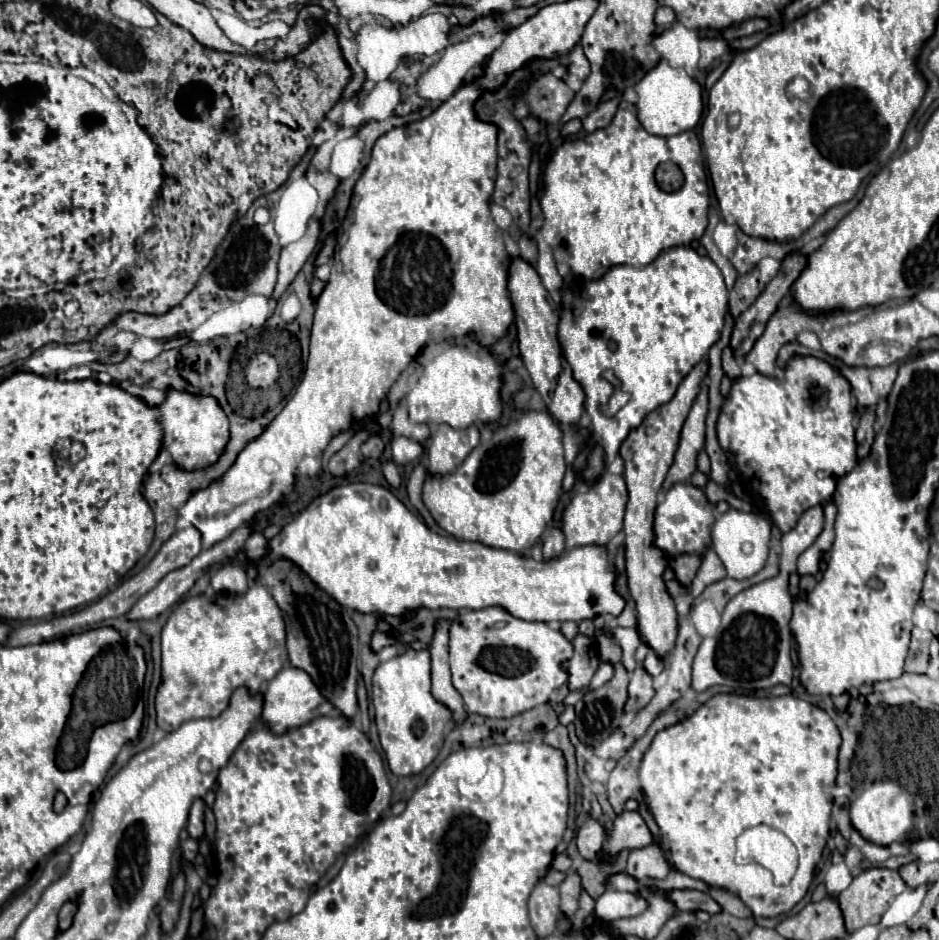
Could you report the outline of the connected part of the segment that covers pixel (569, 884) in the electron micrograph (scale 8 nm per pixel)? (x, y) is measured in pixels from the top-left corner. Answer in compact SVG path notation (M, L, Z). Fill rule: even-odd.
M568 873L564 883L558 887L558 891L560 891L560 899L562 899L560 909L570 919L578 909L578 897L580 897L580 891L582 891L580 877L576 873Z

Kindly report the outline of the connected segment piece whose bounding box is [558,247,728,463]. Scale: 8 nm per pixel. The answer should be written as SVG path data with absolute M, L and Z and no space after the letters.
M672 247L644 269L628 265L612 267L596 281L586 281L574 291L562 291L558 341L562 345L564 357L572 367L574 379L584 387L588 413L600 413L600 409L606 407L608 399L614 395L614 385L602 377L606 369L612 369L622 381L622 389L630 393L630 403L626 403L626 407L618 411L618 417L614 417L616 425L592 425L594 433L602 439L608 463L618 457L620 443L626 439L626 435L638 427L650 411L672 399L678 383L720 339L726 317L726 303L728 291L720 269L712 263L710 257L702 257L690 247Z

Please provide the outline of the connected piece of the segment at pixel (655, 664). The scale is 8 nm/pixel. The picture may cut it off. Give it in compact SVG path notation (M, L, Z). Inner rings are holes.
M652 651L646 655L646 659L642 661L642 667L644 667L644 671L648 671L648 675L652 675L652 677L656 677L662 669L664 669L664 663L662 663L662 659L658 659Z

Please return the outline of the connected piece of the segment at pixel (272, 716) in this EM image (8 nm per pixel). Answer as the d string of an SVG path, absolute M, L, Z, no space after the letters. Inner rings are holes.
M290 664L285 666L262 691L262 715L260 719L272 733L286 733L310 723L322 715L338 715L338 711L318 693L318 687L312 683L310 675L294 669Z

